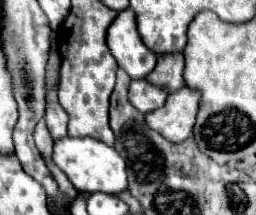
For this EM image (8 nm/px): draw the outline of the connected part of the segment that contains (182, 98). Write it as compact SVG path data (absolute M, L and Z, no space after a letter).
M183 87L181 91L169 93L167 103L145 115L149 121L149 127L153 127L157 133L165 135L165 139L173 143L181 143L189 137L193 137L193 125L199 109L201 93L189 87Z

